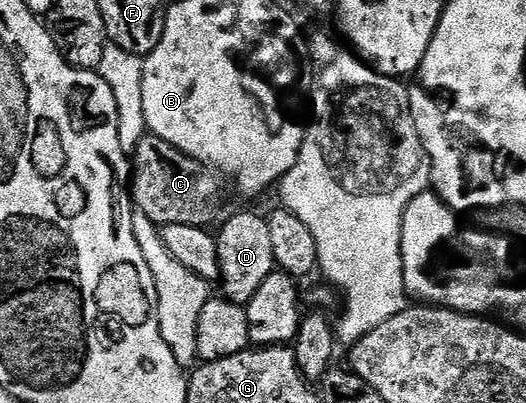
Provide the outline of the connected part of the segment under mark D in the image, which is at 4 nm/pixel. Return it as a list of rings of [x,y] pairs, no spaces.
[[[239,212],[236,216],[225,220],[218,225],[219,232],[217,231],[215,236],[219,259],[218,283],[223,284],[221,292],[228,300],[246,306],[253,298],[253,294],[257,294],[261,282],[265,282],[265,278],[269,278],[269,274],[276,271],[273,238],[269,235],[266,215],[258,216],[255,212]]]

